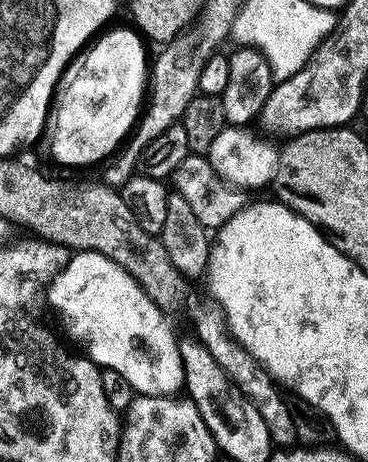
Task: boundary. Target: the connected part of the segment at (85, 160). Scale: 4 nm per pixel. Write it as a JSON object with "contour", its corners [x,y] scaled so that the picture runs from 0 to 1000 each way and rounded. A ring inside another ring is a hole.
{"contour":[[[288,63],[179,143],[144,197],[133,325],[166,359],[283,353],[353,297],[378,262],[399,203],[394,91],[370,63],[307,63]]]}

